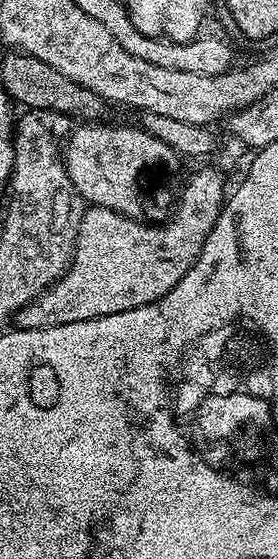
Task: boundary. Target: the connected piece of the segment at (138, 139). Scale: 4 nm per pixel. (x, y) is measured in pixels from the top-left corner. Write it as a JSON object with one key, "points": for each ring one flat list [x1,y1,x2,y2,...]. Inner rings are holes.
{"points":[[79,125,79,130,75,129,64,142,66,171,78,197,90,206,115,210,137,222,167,221,180,197,180,156,164,140,156,140,137,125,100,125]]}

